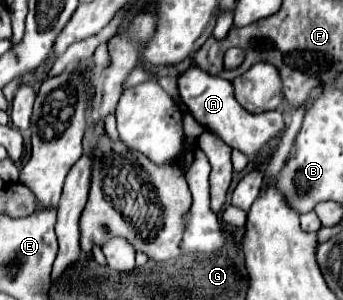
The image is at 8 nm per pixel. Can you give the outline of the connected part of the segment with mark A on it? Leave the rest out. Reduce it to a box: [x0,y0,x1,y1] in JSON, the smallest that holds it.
[179,67,285,157]

